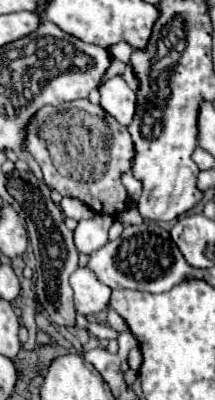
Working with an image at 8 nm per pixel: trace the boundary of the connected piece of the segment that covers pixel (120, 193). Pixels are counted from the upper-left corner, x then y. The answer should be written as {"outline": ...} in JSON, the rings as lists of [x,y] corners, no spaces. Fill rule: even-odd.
{"outline":[[[77,99],[73,103],[63,103],[57,109],[51,105],[41,107],[27,125],[25,149],[39,163],[45,183],[63,197],[77,199],[93,211],[111,217],[117,217],[127,209],[129,199],[119,175],[131,169],[131,159],[135,155],[133,141],[127,127],[119,125],[99,105],[91,105],[87,99]],[[71,123],[75,127],[73,135]]]}

